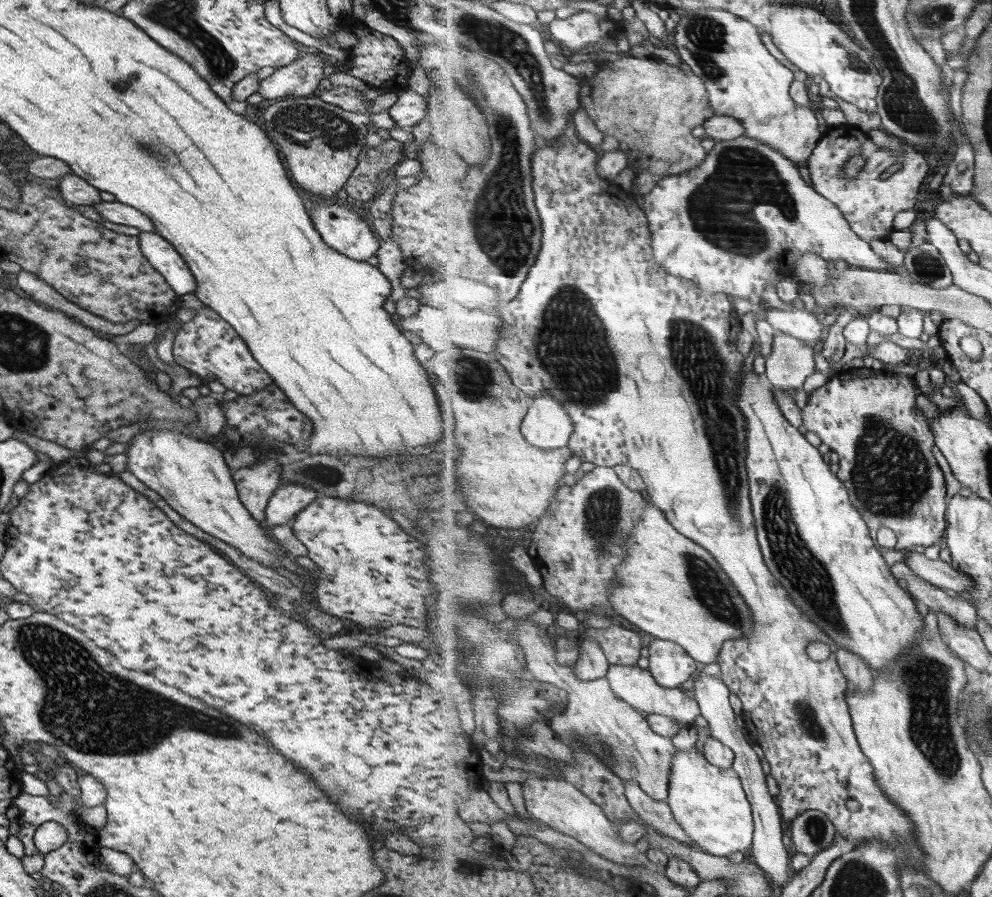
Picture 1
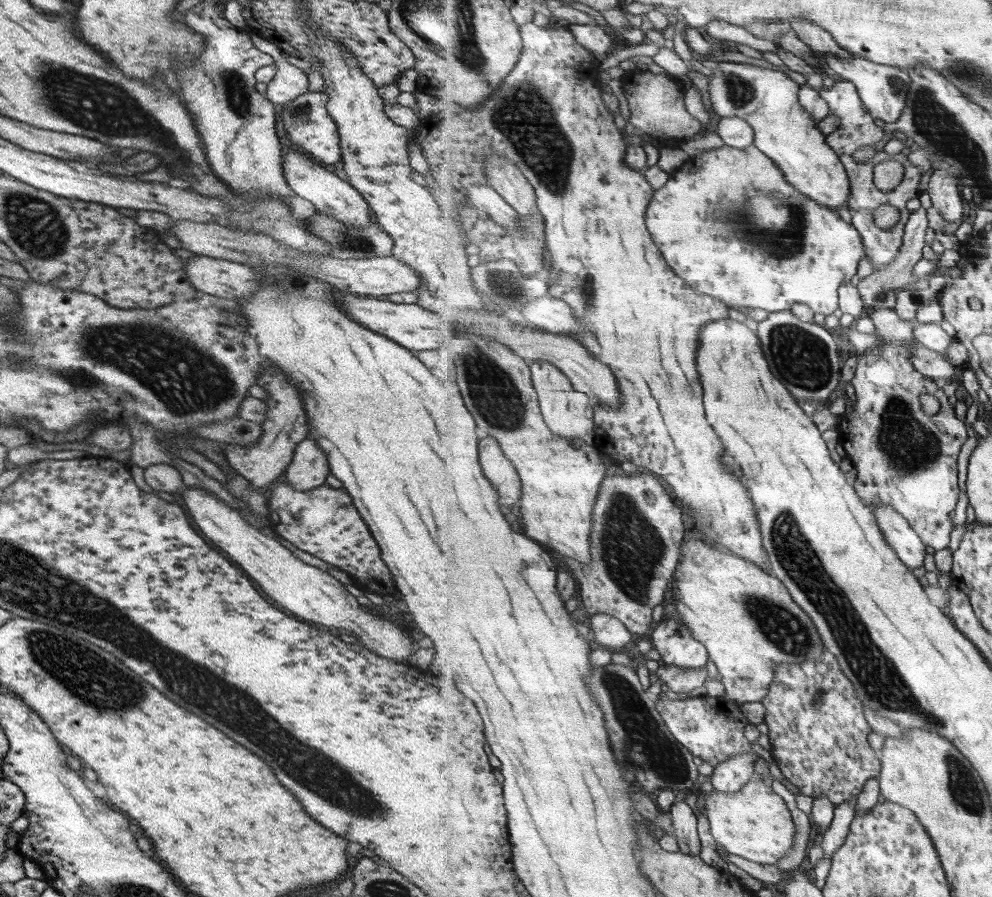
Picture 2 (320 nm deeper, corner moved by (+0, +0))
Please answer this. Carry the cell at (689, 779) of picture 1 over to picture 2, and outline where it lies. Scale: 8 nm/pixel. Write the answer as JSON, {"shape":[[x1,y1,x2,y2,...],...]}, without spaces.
{"shape":[[756,777,739,792,721,792,713,787,703,800,711,832,728,853,759,864,775,865,795,848,797,825,794,816,771,782]]}

